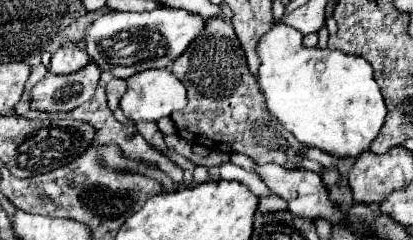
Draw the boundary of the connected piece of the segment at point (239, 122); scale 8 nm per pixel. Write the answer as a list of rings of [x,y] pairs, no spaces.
[[[209,17],[205,21],[205,35],[201,39],[195,39],[189,45],[189,51],[183,51],[171,65],[173,75],[187,87],[187,107],[181,111],[175,111],[171,115],[177,135],[193,145],[203,145],[211,151],[225,151],[225,153],[243,153],[251,157],[255,163],[277,163],[283,165],[285,161],[301,161],[303,157],[299,151],[305,147],[301,145],[273,115],[269,115],[269,109],[265,107],[265,97],[259,93],[259,83],[247,69],[245,53],[241,51],[241,45],[236,37],[234,29],[227,29],[227,21],[223,17]]]

